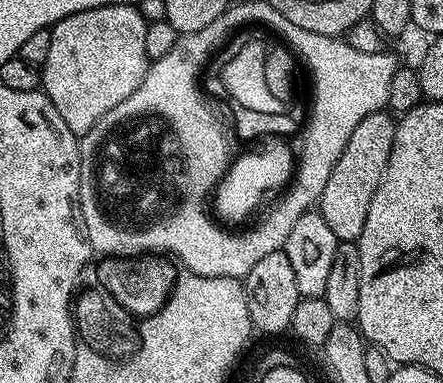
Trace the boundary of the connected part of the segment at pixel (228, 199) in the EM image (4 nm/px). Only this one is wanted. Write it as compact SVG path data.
M281 138L262 141L257 150L241 155L226 172L215 192L216 215L226 223L245 219L269 193L280 191L295 171L295 152Z

